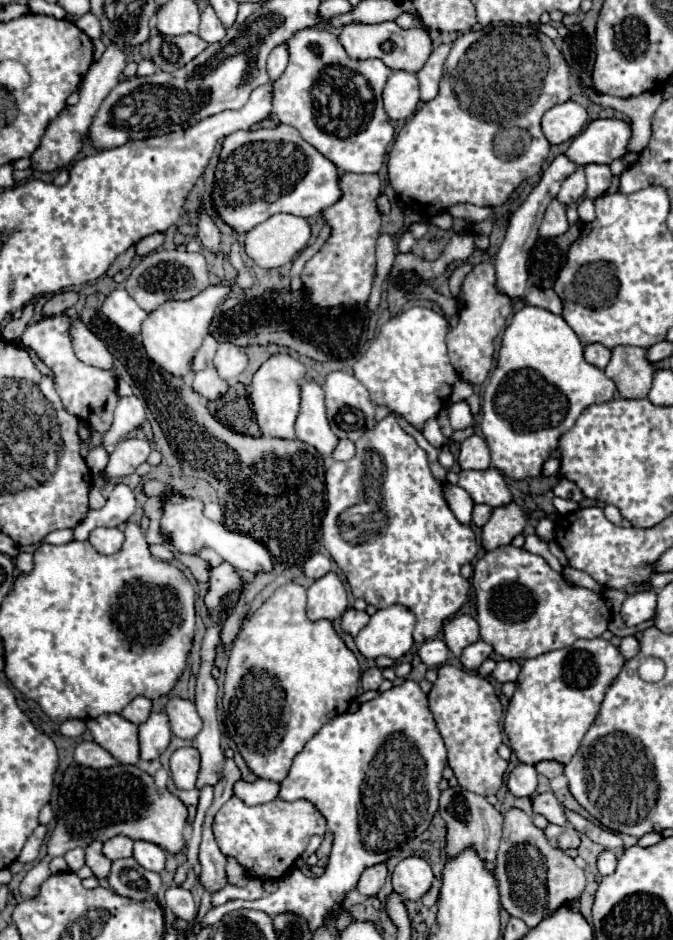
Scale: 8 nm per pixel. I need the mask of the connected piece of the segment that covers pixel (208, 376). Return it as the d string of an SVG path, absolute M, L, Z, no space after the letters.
M208 366L206 370L198 372L192 380L192 388L194 392L198 392L204 400L218 400L226 394L228 384L218 376L214 366Z

